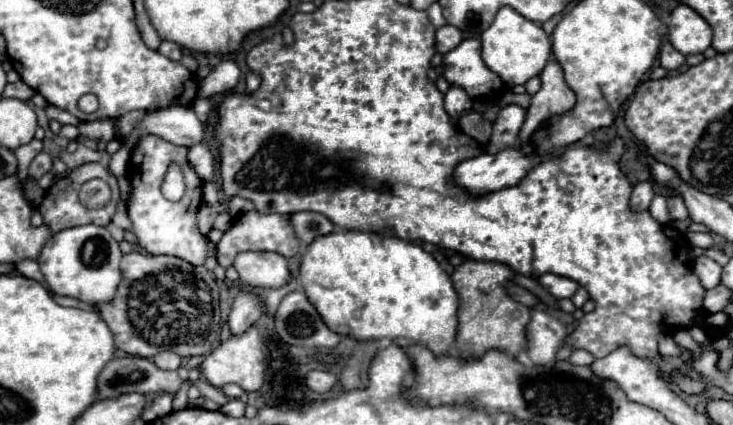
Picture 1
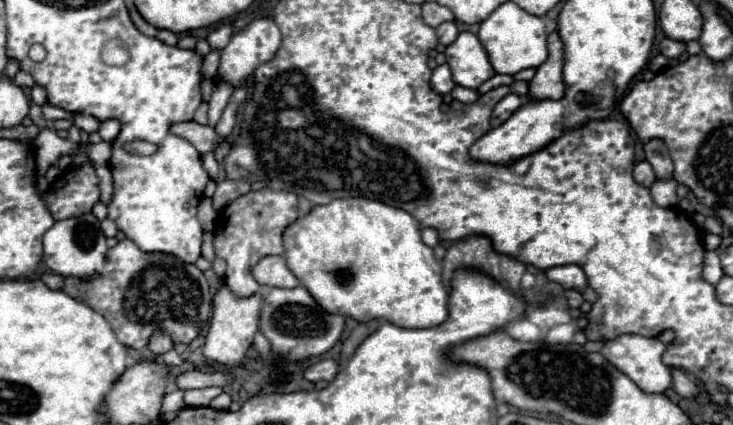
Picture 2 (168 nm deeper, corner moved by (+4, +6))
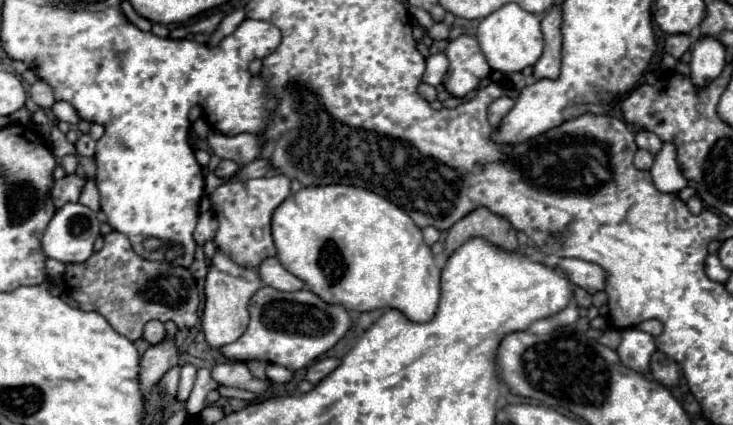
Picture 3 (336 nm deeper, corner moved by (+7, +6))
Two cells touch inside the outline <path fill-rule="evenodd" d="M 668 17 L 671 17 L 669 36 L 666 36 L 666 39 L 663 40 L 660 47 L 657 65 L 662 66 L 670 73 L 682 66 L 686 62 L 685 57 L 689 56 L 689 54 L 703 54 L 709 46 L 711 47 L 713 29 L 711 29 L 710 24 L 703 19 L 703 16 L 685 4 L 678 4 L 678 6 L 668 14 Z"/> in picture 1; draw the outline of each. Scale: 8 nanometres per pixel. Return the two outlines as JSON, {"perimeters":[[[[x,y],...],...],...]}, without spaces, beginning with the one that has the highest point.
{"perimeters":[[[[680,3],[668,17],[671,17],[671,24],[666,39],[680,54],[686,57],[703,54],[711,47],[713,29],[693,8]]],[[[667,39],[663,40],[658,52],[657,65],[662,66],[668,73],[677,70],[686,61],[683,54],[680,54],[678,50]]]]}

